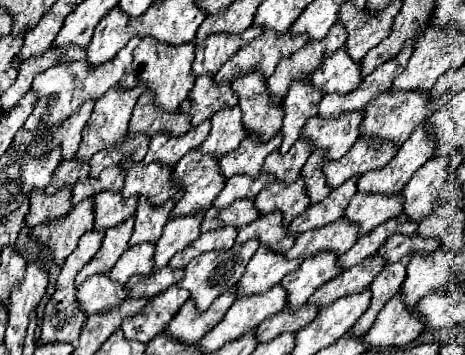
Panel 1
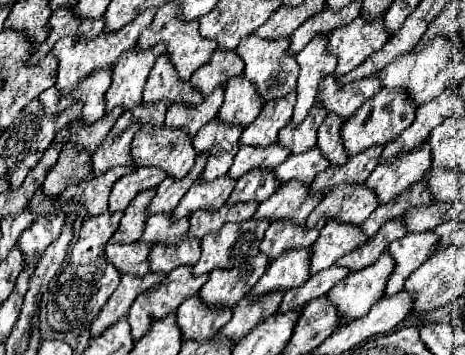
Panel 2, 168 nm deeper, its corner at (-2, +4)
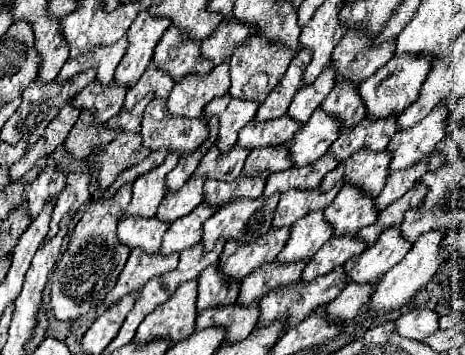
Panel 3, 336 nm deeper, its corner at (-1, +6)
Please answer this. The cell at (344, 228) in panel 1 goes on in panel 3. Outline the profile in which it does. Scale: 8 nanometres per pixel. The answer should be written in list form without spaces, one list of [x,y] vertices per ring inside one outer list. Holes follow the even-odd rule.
[[[359,150],[345,162],[339,162],[335,170],[325,174],[321,182],[321,190],[329,190],[337,182],[349,182],[363,188],[369,196],[381,194],[385,180],[389,174],[389,150]]]

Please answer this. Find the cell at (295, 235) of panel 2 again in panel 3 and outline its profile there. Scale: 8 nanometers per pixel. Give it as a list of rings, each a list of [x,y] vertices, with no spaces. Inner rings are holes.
[[[319,186],[315,190],[287,190],[285,194],[281,194],[279,206],[273,216],[273,226],[275,228],[293,226],[293,222],[299,220],[301,216],[305,216],[313,210],[319,210],[319,208],[321,210],[327,208],[339,190],[341,190],[341,186],[333,186],[333,190],[329,190],[329,194],[321,194]]]

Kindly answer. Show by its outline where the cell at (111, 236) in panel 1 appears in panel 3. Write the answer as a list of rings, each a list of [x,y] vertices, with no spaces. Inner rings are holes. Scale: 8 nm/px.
[[[167,154],[161,166],[149,170],[147,174],[139,176],[133,184],[133,198],[127,206],[125,216],[145,216],[151,218],[157,212],[165,196],[165,176],[177,166],[179,154]]]

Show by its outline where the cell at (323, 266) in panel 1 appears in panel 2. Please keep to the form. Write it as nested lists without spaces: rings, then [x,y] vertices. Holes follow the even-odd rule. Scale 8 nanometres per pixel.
[[[330,220],[322,230],[318,240],[310,246],[310,276],[314,272],[330,268],[338,258],[354,252],[360,244],[366,242],[366,236],[358,226],[340,224]]]

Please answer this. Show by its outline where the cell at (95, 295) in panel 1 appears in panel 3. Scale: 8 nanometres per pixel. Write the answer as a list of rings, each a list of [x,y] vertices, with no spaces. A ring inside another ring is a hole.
[[[125,216],[119,220],[119,238],[129,248],[143,248],[149,254],[157,254],[161,248],[163,234],[167,232],[169,224],[161,222],[159,218],[137,218]]]

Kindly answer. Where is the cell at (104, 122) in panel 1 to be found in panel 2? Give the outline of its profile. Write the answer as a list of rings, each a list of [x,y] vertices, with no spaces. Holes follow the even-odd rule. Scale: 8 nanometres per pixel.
[[[164,44],[148,48],[146,52],[136,52],[136,48],[132,48],[116,62],[112,72],[112,86],[106,92],[104,114],[108,114],[116,106],[122,106],[122,110],[130,110],[142,104],[142,90],[146,78],[154,62],[162,54],[164,54]]]

